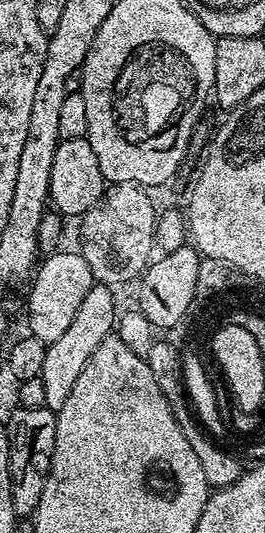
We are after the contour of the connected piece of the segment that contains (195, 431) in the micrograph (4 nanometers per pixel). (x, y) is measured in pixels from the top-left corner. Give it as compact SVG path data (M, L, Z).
M156 339L152 342L150 355L146 360L158 387L162 391L162 395L168 400L168 406L178 423L178 427L182 427L182 435L186 435L190 447L194 447L194 455L198 455L198 463L202 463L202 472L206 475L209 486L213 490L218 490L234 484L241 475L242 464L240 465L239 459L231 457L226 450L219 449L211 441L210 438L212 437L202 428L200 421L194 416L189 400L185 396L184 381L181 377L181 354L178 350L176 351L170 342Z

